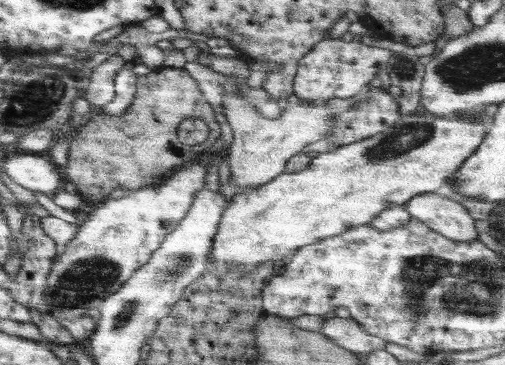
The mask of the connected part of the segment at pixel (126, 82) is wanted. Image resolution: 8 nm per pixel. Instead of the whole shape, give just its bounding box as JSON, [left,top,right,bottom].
[100,61,137,115]

